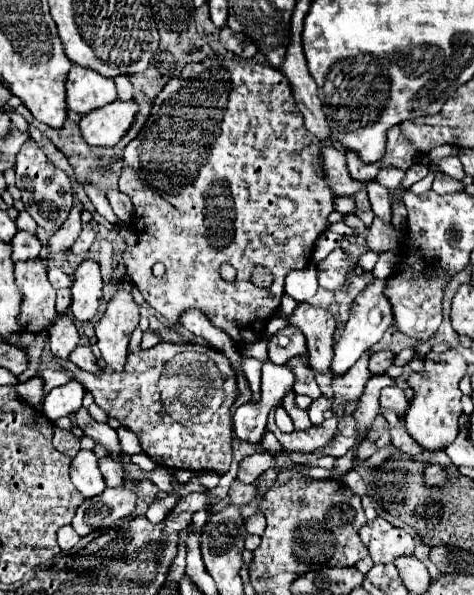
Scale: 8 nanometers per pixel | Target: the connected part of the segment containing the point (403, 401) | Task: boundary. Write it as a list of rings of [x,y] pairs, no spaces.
[[[391,386],[391,388],[381,390],[381,406],[387,410],[393,410],[399,418],[403,418],[409,410],[409,400],[401,388]]]

